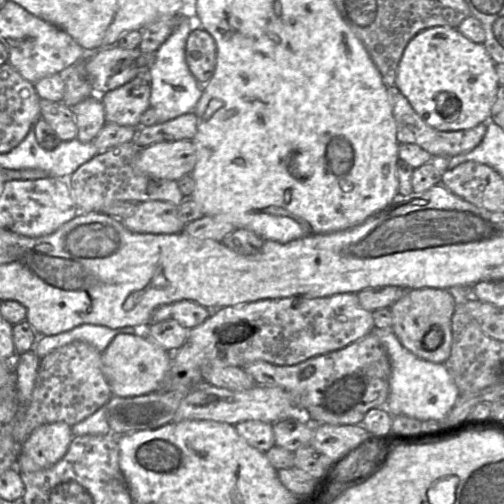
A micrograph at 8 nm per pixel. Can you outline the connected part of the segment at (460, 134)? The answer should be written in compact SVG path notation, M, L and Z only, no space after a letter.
M395 86L389 87L393 105L393 115L397 126L398 143L417 144L432 156L447 155L456 156L467 153L477 147L483 140L488 122L483 122L471 129L458 131L440 131L428 126L415 112L405 96Z

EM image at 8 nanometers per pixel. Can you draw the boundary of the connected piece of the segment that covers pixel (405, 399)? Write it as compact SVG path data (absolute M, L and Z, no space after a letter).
M375 327L372 332L385 347L391 364L389 396L385 405L390 414L405 415L422 422L443 420L460 395L445 365L423 360L408 351L392 329Z

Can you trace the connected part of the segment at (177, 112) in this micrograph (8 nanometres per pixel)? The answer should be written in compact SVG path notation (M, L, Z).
M183 13L179 14L175 29L154 54L154 61L150 68L150 107L156 111L158 123L164 123L194 111L202 95L203 85L193 76L185 59L186 41L194 24L193 18Z

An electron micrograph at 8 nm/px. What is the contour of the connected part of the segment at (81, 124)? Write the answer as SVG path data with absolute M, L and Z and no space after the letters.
M93 95L71 109L77 125L77 139L82 143L93 142L107 123L101 96Z

